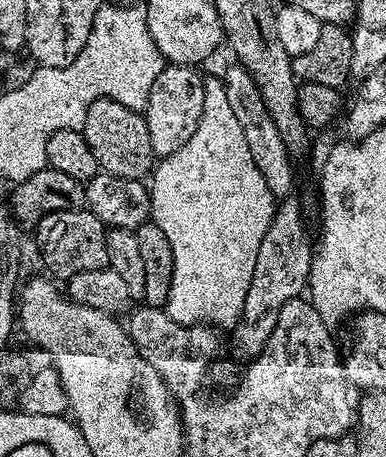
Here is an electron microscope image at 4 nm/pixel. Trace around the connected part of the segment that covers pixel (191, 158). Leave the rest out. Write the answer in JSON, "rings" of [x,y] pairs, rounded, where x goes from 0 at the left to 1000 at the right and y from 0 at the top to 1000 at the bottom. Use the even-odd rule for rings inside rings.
{"rings":[[[573,171],[534,173],[528,247],[518,247],[508,291],[497,291],[497,300],[487,300],[482,315],[456,326],[456,335],[427,341],[402,363],[383,407],[389,479],[415,492],[451,556],[446,632],[425,674],[430,689],[479,716],[562,711],[567,718],[604,718],[624,700],[632,650],[642,650],[642,624],[653,624],[663,554],[674,545],[674,527],[684,527],[684,510],[694,510],[715,438],[689,411],[674,370],[663,370],[663,352],[653,352],[632,282],[609,243],[591,230],[591,204],[580,199]]]}

